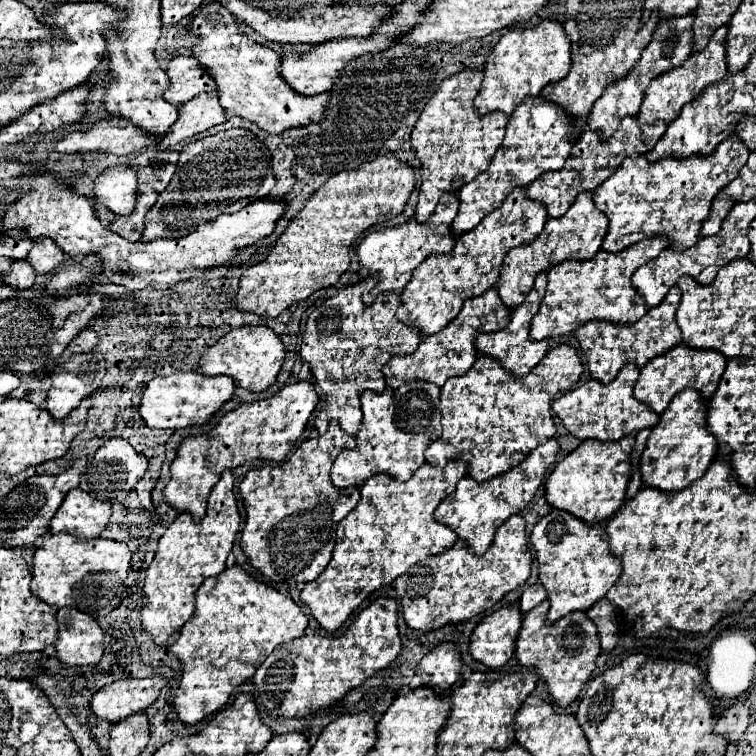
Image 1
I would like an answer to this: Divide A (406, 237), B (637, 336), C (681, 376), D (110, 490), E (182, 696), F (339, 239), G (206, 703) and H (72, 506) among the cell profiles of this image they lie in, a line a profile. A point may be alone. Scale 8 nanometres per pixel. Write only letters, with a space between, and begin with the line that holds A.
A
B
C
D
E G
F
H

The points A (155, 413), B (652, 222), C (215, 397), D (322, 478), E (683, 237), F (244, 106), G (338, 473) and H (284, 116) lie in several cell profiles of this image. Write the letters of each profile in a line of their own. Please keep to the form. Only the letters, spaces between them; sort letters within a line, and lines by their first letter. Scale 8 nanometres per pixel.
A C
B E
D
F H
G

